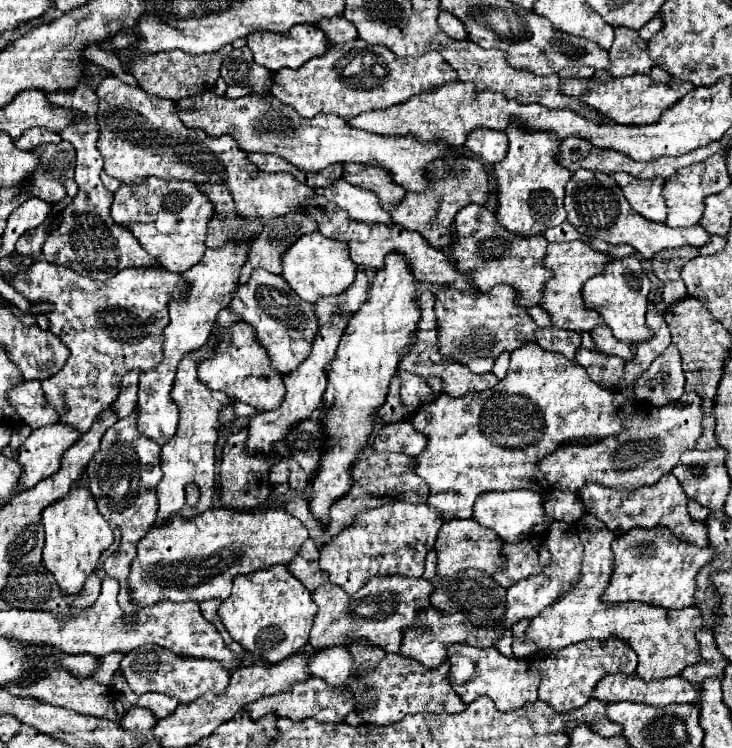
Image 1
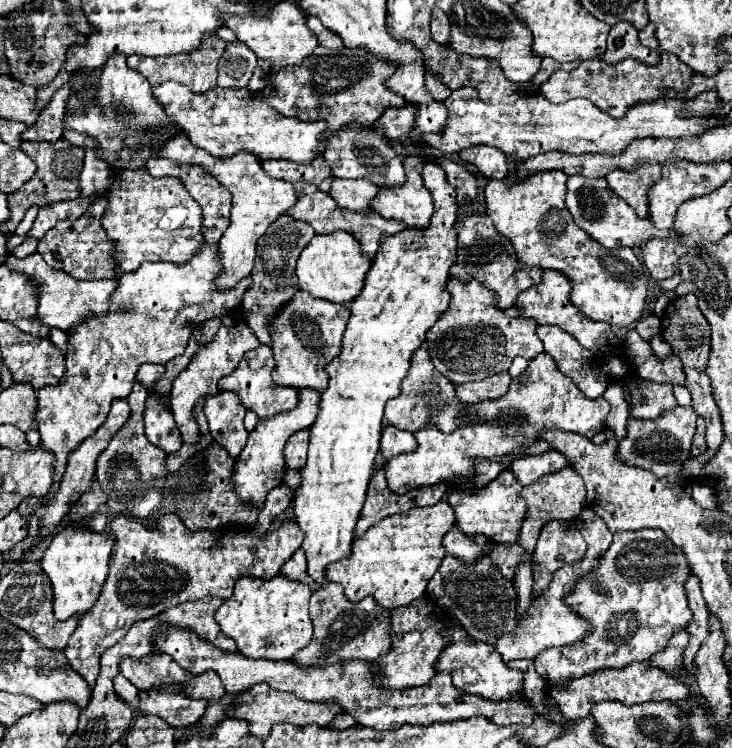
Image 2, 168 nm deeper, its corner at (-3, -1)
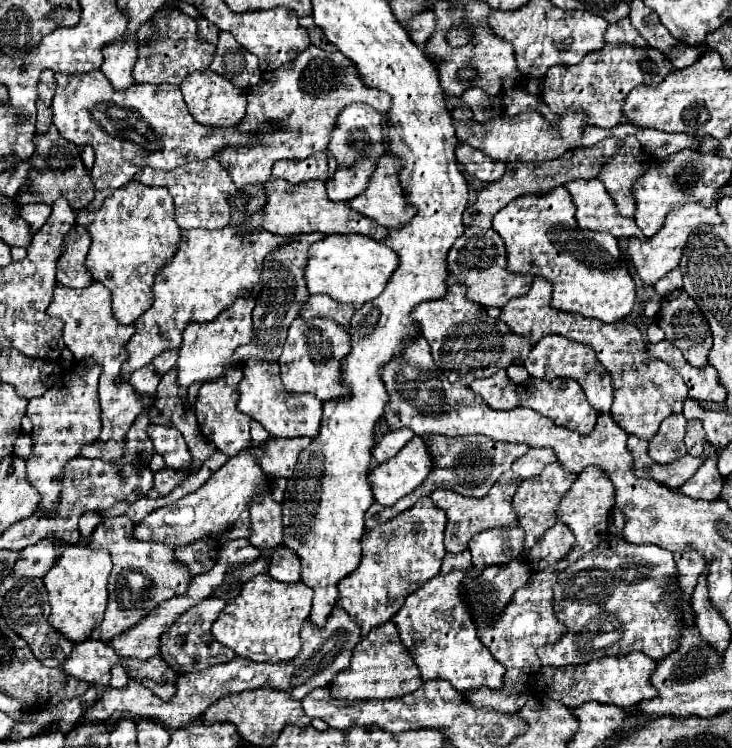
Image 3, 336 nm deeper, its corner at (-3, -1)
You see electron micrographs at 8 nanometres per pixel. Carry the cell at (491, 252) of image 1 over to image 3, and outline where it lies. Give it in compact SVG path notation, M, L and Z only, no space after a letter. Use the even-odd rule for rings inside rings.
M467 227L463 237L459 237L453 247L447 253L447 285L461 283L465 285L467 293L465 297L473 303L481 303L485 307L505 307L509 299L521 297L529 291L533 277L521 275L521 273L509 273L505 267L505 245L497 231L493 229L479 229L479 227Z

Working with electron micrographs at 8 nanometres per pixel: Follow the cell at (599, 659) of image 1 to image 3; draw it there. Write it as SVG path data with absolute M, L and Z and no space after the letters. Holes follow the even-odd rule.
M613 535L607 541L601 541L591 553L583 555L579 561L565 567L557 575L557 581L553 585L553 611L557 619L567 627L567 631L557 643L537 649L541 665L579 665L601 657L621 657L631 651L641 651L655 661L667 657L671 651L675 651L675 637L679 633L679 627L677 615L665 601L661 601L661 595L665 587L663 581L667 583L675 573L677 569L671 551L655 545L633 545Z

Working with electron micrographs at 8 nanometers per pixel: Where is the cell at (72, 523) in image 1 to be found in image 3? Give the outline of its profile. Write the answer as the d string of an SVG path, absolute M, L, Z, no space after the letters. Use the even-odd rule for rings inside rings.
M71 545L65 549L61 559L51 567L43 577L51 615L49 625L59 631L71 643L83 643L91 637L91 631L97 629L103 621L107 609L107 579L111 573L111 557L103 549L89 549L85 545Z

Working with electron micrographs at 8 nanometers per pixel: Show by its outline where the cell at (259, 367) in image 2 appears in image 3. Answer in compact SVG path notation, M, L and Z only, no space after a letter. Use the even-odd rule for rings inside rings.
M251 359L243 365L245 377L239 383L237 407L251 419L259 421L271 437L315 437L319 435L323 405L311 395L293 395L283 389L278 363L267 363Z

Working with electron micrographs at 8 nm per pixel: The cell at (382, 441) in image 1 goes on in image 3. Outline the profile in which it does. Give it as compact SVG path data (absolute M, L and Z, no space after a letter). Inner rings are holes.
M411 429L389 431L389 433L383 435L383 439L375 445L373 457L375 457L379 463L383 463L383 461L395 457L395 455L403 449L403 445L407 445L407 441L411 441L411 437L413 437Z

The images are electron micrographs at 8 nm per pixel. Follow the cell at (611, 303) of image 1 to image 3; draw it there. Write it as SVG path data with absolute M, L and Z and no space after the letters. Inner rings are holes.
M557 187L547 195L527 195L511 201L501 209L493 219L493 229L501 235L507 253L507 271L511 273L529 273L543 277L553 285L551 305L559 311L579 313L583 317L599 319L603 323L615 323L629 315L635 303L635 281L631 279L617 239L611 233L595 233L581 229L575 221L575 205L565 187Z

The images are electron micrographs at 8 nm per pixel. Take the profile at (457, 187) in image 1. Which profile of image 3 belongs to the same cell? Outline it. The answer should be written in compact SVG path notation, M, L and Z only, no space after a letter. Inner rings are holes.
M381 157L367 189L349 201L351 209L369 219L375 219L383 227L399 227L411 221L415 209L405 201L397 171L399 161L395 161L395 157Z

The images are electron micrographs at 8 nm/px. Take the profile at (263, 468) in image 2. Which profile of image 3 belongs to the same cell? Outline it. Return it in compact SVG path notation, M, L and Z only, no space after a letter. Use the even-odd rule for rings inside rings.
M259 447L245 449L243 453L231 457L215 475L211 475L211 479L201 489L185 495L173 505L167 505L149 513L135 527L135 539L167 543L177 549L205 537L215 537L221 543L249 537L249 527L251 527L249 499L257 493L259 485L261 487L267 485L265 475L257 465L257 453L261 453Z

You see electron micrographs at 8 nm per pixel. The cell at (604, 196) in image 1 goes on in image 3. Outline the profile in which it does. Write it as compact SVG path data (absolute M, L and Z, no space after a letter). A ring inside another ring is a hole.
M599 179L571 181L567 185L571 201L577 207L577 223L589 231L607 231L619 237L645 239L633 217L621 217L611 195Z

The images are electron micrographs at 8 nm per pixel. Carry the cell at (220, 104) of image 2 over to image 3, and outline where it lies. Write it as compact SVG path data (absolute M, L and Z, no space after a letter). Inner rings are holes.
M101 71L83 73L83 77L55 75L55 83L57 83L57 91L53 97L53 125L59 129L59 133L67 141L71 141L75 145L91 145L95 149L95 165L91 169L91 177L95 183L97 199L93 201L89 211L97 209L101 205L101 201L111 191L115 191L115 189L123 187L127 181L131 181L133 175L141 167L171 171L175 167L191 163L191 161L209 159L227 145L245 145L245 143L255 141L253 133L241 133L237 127L217 129L217 127L199 125L187 111L181 89L177 85L139 85L139 83L135 83L127 89L115 89L107 81L107 77L103 77Z

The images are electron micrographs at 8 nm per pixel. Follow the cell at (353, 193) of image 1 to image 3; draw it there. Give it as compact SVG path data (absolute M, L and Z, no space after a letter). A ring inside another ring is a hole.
M359 161L359 165L351 165L351 169L337 167L333 177L327 179L327 195L331 201L349 201L365 191L369 177L375 165L371 161Z

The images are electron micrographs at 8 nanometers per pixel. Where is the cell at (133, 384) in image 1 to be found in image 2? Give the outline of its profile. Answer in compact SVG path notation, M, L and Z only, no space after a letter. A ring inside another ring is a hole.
M141 365L137 371L137 381L145 389L151 389L161 379L163 373L165 373L165 365Z

